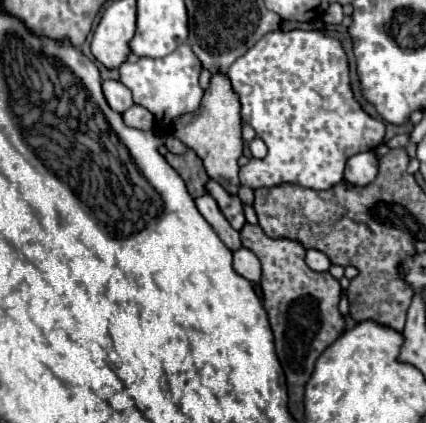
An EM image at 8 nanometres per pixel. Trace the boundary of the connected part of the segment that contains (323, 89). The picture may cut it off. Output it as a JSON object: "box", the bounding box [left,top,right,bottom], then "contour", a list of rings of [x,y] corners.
{"box":[228,30,384,190],"contour":[[[320,30],[270,32],[230,66],[228,76],[242,102],[242,120],[248,122],[256,130],[256,136],[268,146],[268,154],[262,160],[250,160],[240,168],[242,184],[252,190],[274,188],[280,184],[328,190],[342,180],[344,164],[350,156],[374,150],[384,142],[384,122],[368,116],[352,96],[348,58],[340,40],[330,38]]]}

